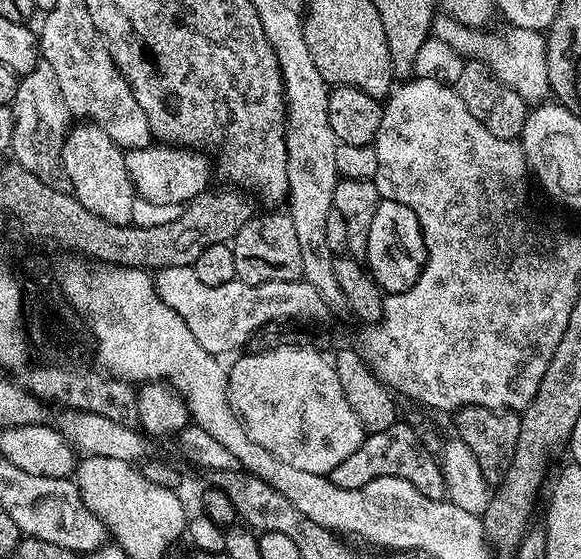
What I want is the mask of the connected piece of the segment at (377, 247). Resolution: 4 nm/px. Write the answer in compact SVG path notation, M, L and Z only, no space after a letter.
M380 200L377 215L373 215L373 227L369 227L366 268L384 294L403 293L421 275L427 262L427 248L423 242L423 228L417 215L396 201Z

